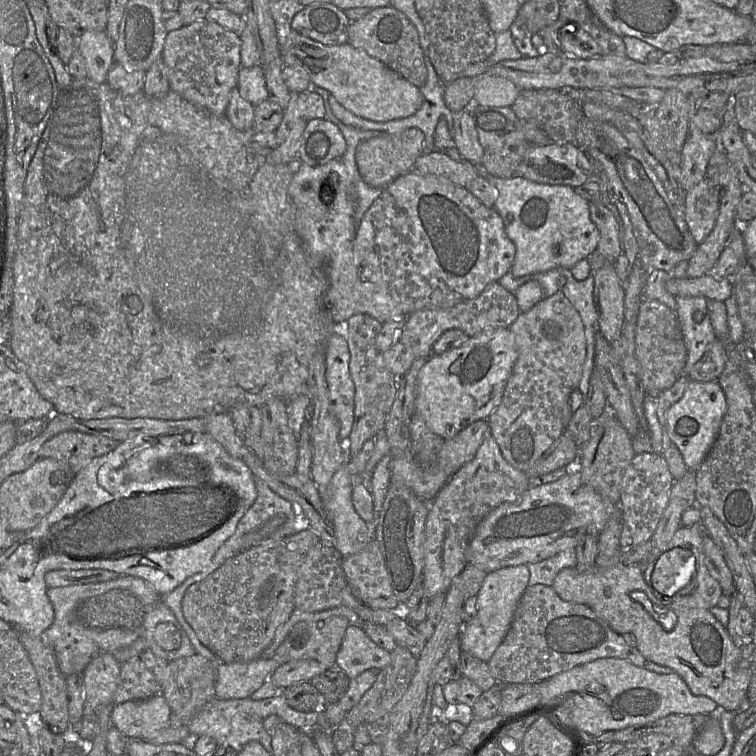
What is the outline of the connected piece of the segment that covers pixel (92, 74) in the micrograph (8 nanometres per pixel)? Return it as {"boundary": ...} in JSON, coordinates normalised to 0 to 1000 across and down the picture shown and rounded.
{"boundary":[[[115,41],[102,50],[102,65],[112,79],[115,102],[127,110],[140,110],[151,83],[151,60],[140,41]]]}

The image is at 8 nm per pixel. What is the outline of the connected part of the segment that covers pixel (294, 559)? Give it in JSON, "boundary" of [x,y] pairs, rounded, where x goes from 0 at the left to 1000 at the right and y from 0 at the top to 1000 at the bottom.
{"boundary":[[[409,697],[373,713],[353,713],[320,728],[271,766],[251,774],[241,792],[241,808],[266,851],[292,876],[329,876],[344,870],[358,853],[366,832],[378,824],[389,808],[394,753],[411,725],[422,717],[423,713]]]}

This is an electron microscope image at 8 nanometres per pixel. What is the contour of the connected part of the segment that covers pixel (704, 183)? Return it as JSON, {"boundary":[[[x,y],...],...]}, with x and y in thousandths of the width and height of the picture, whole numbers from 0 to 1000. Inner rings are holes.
{"boundary":[[[937,233],[905,254],[905,290],[922,323],[929,321],[946,299],[951,269],[950,247]]]}

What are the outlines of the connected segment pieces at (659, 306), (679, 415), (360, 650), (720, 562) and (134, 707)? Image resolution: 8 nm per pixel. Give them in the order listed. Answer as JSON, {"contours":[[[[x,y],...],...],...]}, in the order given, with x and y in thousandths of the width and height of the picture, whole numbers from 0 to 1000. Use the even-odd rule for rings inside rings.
{"contours":[[[[869,397],[848,401],[841,439],[841,471],[848,487],[848,504],[856,522],[872,522],[889,512],[905,493],[909,480],[909,460],[894,411]]],[[[911,503],[901,528],[890,534],[881,546],[881,569],[896,590],[910,620],[922,623],[944,589],[962,544],[962,529],[948,503]]],[[[460,827],[444,865],[444,884],[466,898],[487,885],[504,886],[516,876],[517,865],[496,852],[478,829]]],[[[933,705],[930,713],[930,728],[933,733],[933,747],[939,761],[951,770],[958,787],[968,788],[974,783],[968,757],[955,730],[935,705]]],[[[210,917],[193,926],[149,930],[147,956],[172,978],[192,978],[228,959],[228,939]]]]}

